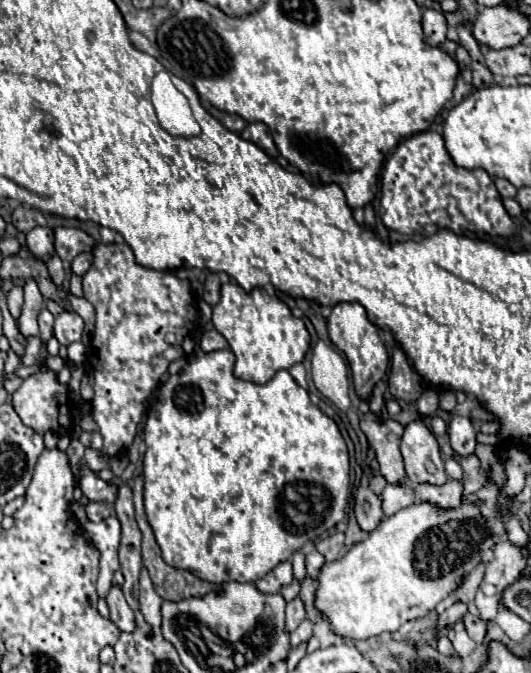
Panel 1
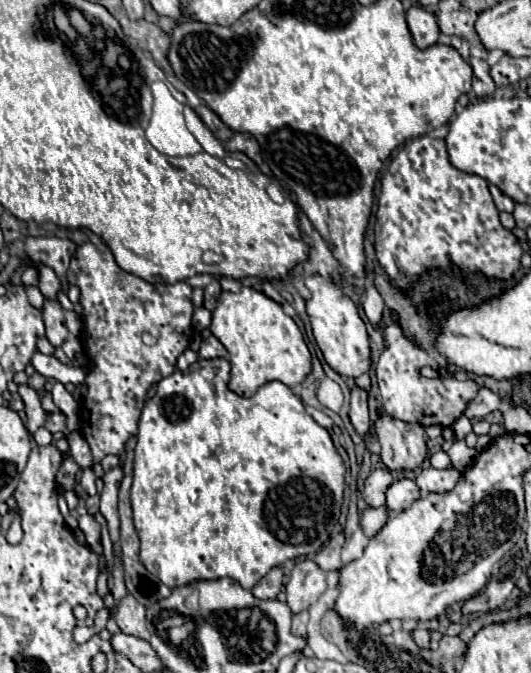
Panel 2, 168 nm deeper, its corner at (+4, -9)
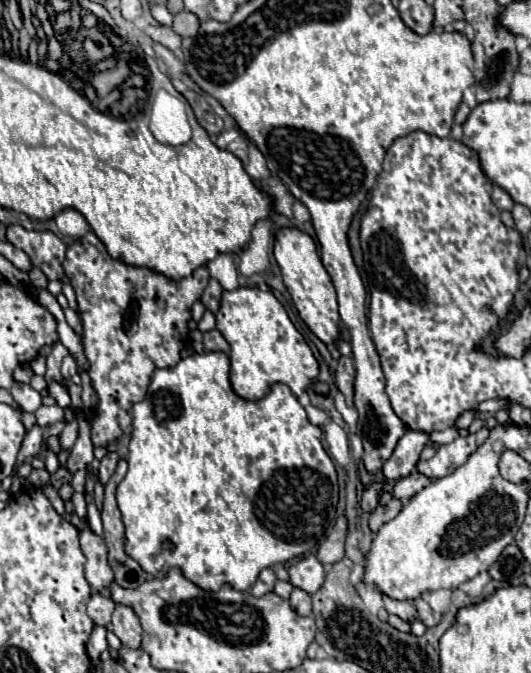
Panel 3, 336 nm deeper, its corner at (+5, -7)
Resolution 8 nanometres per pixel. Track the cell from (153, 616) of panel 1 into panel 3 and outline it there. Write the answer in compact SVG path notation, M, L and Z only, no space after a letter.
M116 606L112 614L112 632L120 638L124 646L140 648L142 642L142 628L138 622L138 616L128 606Z

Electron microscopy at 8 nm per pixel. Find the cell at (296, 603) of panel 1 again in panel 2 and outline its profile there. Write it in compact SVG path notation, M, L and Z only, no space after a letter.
M309 558L295 564L287 584L287 606L293 614L303 612L327 590L327 574Z

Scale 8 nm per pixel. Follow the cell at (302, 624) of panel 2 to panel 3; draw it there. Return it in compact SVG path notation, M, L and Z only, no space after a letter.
M294 588L292 594L290 594L290 604L300 616L310 616L312 614L312 600L310 600L310 594L306 594L304 590Z

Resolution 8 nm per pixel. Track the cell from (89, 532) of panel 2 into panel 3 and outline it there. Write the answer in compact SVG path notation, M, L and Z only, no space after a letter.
M82 528L80 548L86 556L84 572L86 572L86 580L90 582L92 590L100 592L104 586L110 586L114 582L114 572L108 564L108 550L104 546L104 540L92 534L90 528Z

